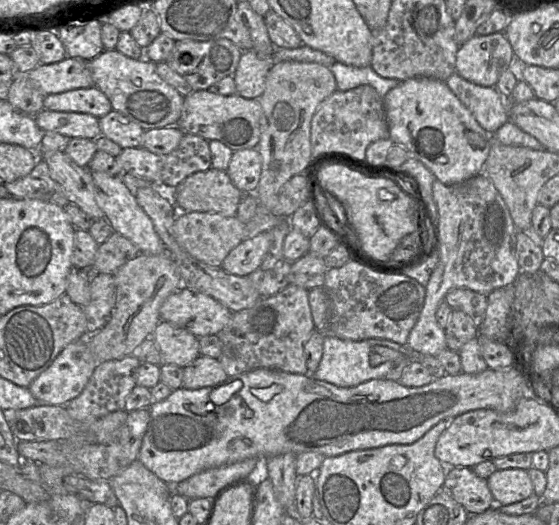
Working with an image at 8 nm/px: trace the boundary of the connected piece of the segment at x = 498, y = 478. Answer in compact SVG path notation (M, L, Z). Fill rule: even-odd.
M508 468L496 470L487 478L496 506L520 502L534 493L527 470Z

